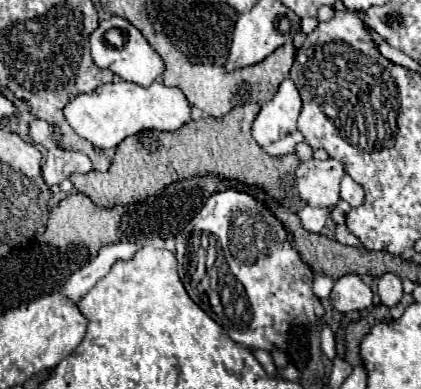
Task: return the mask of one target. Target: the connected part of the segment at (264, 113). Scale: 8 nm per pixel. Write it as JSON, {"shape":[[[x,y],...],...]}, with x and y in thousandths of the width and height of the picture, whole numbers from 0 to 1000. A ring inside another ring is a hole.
{"shape":[[[675,201],[675,211],[660,221],[660,237],[618,278],[608,308],[599,314],[599,355],[622,380],[632,380],[637,370],[684,350],[703,334],[713,278],[717,257],[698,211],[689,201]]]}

